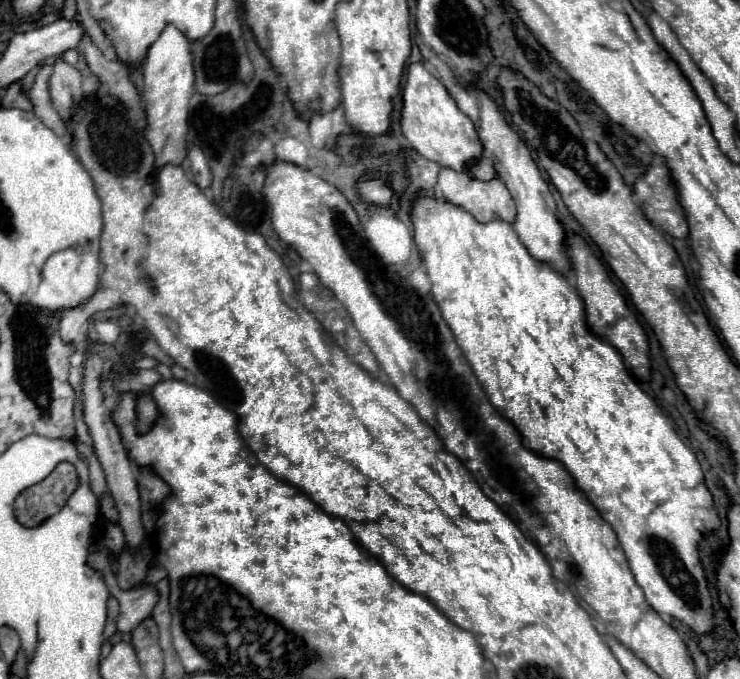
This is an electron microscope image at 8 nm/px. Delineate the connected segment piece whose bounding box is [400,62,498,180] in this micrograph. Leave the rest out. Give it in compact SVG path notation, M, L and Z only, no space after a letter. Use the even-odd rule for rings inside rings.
M410 64L406 86L402 90L402 134L410 142L410 146L424 158L452 168L456 172L468 172L476 180L492 180L496 178L496 170L490 160L482 160L482 142L476 134L472 120L458 108L454 98L448 94L444 84L436 80L424 64Z

